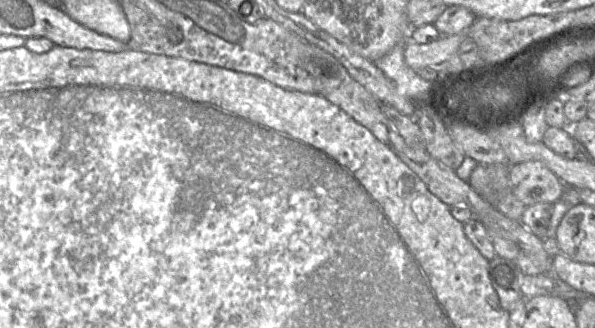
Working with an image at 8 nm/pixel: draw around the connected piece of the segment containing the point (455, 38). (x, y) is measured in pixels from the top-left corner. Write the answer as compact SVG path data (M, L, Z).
M465 33L440 36L437 40L426 44L408 40L404 48L404 61L413 71L427 66L438 66L458 50L465 37Z

